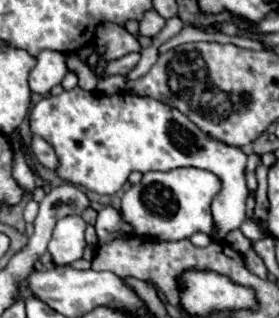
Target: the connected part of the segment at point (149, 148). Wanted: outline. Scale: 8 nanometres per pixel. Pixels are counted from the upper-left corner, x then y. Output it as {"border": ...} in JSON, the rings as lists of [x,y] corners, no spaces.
{"border":[[[76,86],[72,90],[64,90],[60,96],[42,98],[30,114],[30,128],[34,134],[42,136],[44,140],[48,140],[54,146],[54,150],[60,158],[60,166],[56,172],[60,178],[64,178],[72,184],[82,184],[88,190],[94,190],[98,194],[114,194],[122,188],[122,184],[126,182],[130,172],[142,172],[142,174],[154,172],[154,170],[166,172],[166,170],[174,170],[180,166],[194,166],[194,168],[202,168],[202,170],[216,174],[222,182],[220,192],[212,200],[212,218],[214,218],[214,226],[216,226],[214,238],[224,240],[230,230],[240,228],[240,224],[246,220],[246,198],[248,198],[246,162],[248,162],[248,156],[244,154],[244,150],[208,136],[186,114],[182,114],[180,110],[176,110],[160,100],[154,100],[148,96],[138,96],[128,90],[118,92],[114,96],[104,96],[100,92],[86,92]]]}

